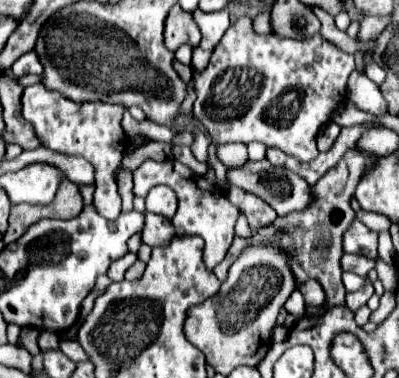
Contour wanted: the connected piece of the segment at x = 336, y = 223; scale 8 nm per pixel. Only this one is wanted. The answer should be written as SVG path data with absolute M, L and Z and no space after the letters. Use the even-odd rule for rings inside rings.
M353 146L349 152L345 152L345 156L337 162L337 166L333 166L315 186L313 186L313 196L315 200L311 202L309 208L301 210L301 212L293 212L285 218L277 218L271 226L261 228L259 232L255 232L249 238L239 238L235 236L229 252L225 254L225 260L221 264L215 266L215 276L219 280L225 280L229 266L241 256L243 248L251 248L251 246L281 246L283 250L287 250L291 254L291 268L293 268L293 276L297 280L297 284L303 284L305 280L313 278L317 280L323 288L325 288L325 304L323 308L337 308L337 306L345 306L345 288L341 284L341 266L339 260L343 256L343 248L341 248L341 236L343 232L349 228L349 224L355 220L355 212L351 208L351 198L355 194L357 184L361 182L361 176L365 176L365 168L373 168L373 160L377 160L375 154L369 152L361 152L357 150L357 146Z

